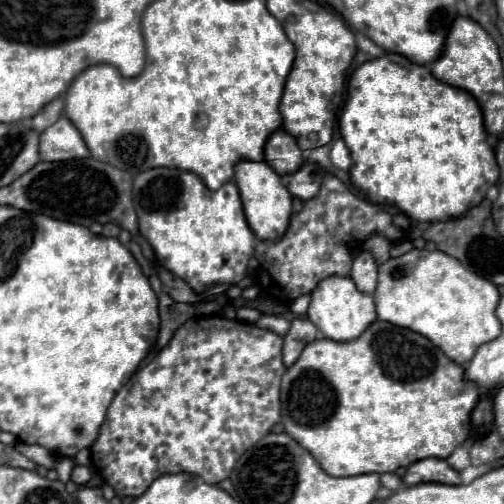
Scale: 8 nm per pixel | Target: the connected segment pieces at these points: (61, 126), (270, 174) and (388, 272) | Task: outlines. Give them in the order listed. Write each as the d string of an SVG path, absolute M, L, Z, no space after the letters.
M59 117L57 123L47 127L39 137L41 161L67 161L75 157L89 157L83 137L67 117Z
M241 159L235 165L233 181L239 187L247 223L249 223L251 231L257 235L257 239L277 241L279 237L283 237L283 233L287 231L287 225L289 225L289 217L291 217L291 195L283 187L279 175L267 165L267 161Z
M413 249L379 265L379 283L373 297L381 321L425 335L459 365L467 363L479 345L501 333L501 323L495 317L497 287L491 281L483 281L483 277L475 277L475 273L443 251Z

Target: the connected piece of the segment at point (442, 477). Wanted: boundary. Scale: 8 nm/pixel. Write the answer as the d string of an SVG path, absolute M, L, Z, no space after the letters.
M421 459L407 469L403 483L405 485L417 485L417 483L425 483L425 481L459 485L461 477L453 467L449 467L449 463L445 459Z

